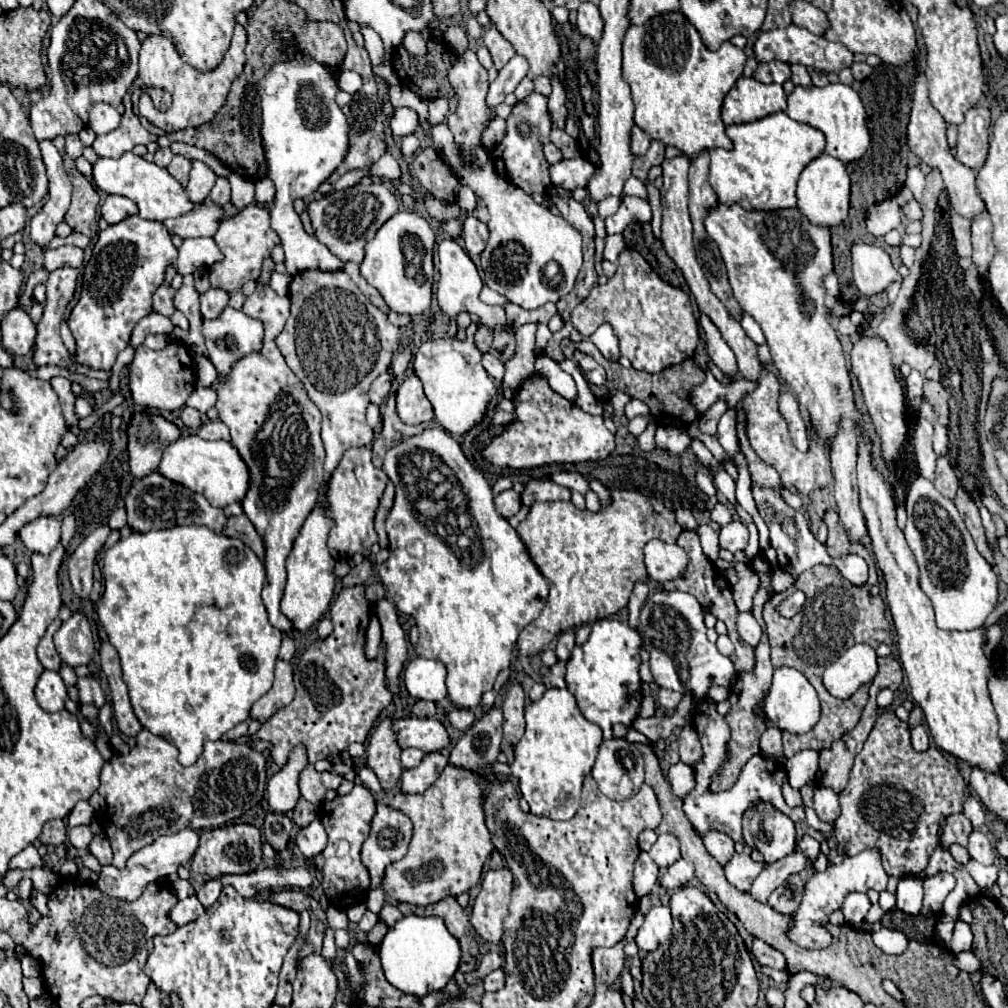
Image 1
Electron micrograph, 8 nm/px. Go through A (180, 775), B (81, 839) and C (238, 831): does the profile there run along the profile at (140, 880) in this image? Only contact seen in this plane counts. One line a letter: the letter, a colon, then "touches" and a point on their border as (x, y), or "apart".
A: touches (152, 843)
B: apart
C: touches (196, 849)

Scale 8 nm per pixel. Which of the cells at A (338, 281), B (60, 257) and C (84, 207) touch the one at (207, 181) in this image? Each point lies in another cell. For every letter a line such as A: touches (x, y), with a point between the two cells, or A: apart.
A: apart
B: apart
C: apart

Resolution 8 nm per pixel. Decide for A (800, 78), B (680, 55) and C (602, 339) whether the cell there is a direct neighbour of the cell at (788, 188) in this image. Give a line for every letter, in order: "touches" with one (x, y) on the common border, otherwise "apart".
A: apart
B: touches (729, 139)
C: apart

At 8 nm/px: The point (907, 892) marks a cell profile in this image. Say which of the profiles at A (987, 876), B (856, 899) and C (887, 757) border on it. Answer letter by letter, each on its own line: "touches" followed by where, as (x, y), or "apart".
A: apart
B: apart
C: touches (907, 876)

